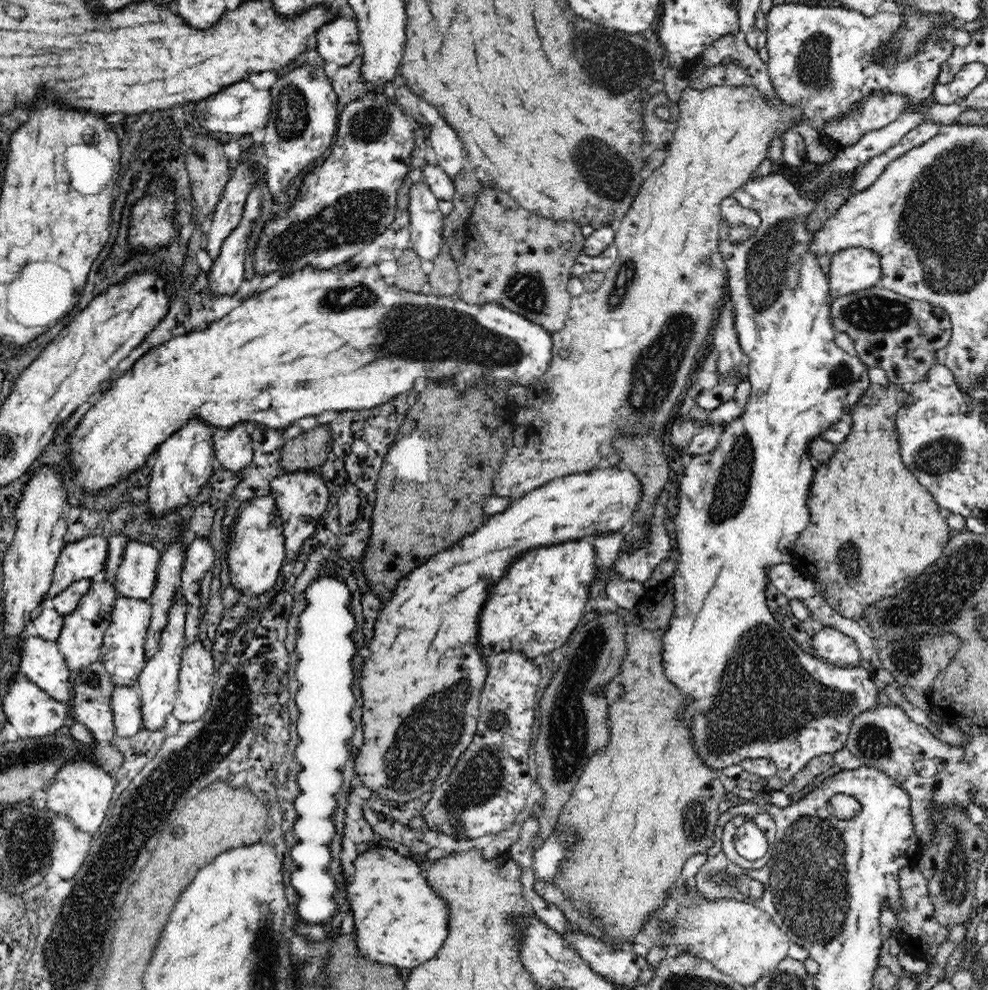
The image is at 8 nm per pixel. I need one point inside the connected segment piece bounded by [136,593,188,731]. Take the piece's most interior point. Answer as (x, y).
(157, 685)

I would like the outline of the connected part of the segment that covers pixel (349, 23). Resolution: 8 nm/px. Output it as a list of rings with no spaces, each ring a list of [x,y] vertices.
[[[336,16],[316,32],[314,46],[325,62],[336,62],[340,67],[348,66],[359,53],[359,32],[356,19]]]

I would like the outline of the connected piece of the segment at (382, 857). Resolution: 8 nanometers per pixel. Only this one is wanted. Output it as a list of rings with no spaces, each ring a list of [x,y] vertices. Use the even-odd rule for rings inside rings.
[[[380,848],[380,850],[370,850],[364,852],[356,862],[356,872],[354,876],[348,878],[348,900],[350,908],[354,912],[354,922],[356,922],[356,934],[358,934],[358,948],[370,956],[374,962],[380,964],[392,964],[398,968],[414,968],[430,958],[436,956],[438,948],[446,940],[446,920],[450,912],[446,912],[446,902],[430,890],[426,884],[426,878],[422,876],[422,870],[418,864],[410,858],[404,858],[400,854],[405,851],[394,852],[390,848]]]

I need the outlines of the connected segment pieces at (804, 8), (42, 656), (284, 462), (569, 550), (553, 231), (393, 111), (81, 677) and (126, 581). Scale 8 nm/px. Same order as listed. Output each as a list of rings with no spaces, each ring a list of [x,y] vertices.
[[[783,3],[773,5],[765,14],[767,18],[767,43],[765,47],[769,54],[768,72],[774,84],[776,96],[779,102],[786,106],[798,107],[804,118],[808,119],[818,132],[826,124],[842,114],[850,112],[856,102],[866,98],[870,93],[899,93],[907,96],[906,111],[912,111],[914,107],[920,107],[926,103],[926,116],[924,121],[932,120],[940,126],[956,123],[958,116],[964,108],[960,103],[942,105],[933,102],[932,94],[937,86],[936,78],[940,72],[940,64],[952,53],[955,45],[948,39],[941,40],[940,34],[934,28],[926,40],[918,46],[918,52],[914,56],[906,56],[902,62],[893,58],[893,36],[905,27],[905,21],[899,14],[893,12],[876,13],[868,17],[860,12],[848,9],[844,6],[822,7],[804,5],[800,3]]]
[[[32,633],[21,650],[19,671],[47,695],[66,703],[70,698],[70,669],[57,644]]]
[[[318,426],[285,442],[280,467],[283,472],[318,470],[330,454],[331,428]]]
[[[589,538],[543,545],[515,557],[503,573],[503,578],[490,586],[490,594],[482,604],[484,608],[478,614],[478,650],[482,651],[482,657],[488,659],[492,654],[502,651],[522,651],[526,658],[533,660],[540,654],[548,654],[568,642],[568,636],[583,617],[590,586],[597,576],[596,558],[596,549]]]
[[[490,187],[480,191],[482,194],[477,198],[472,216],[464,224],[465,253],[462,259],[456,261],[459,274],[456,296],[470,305],[501,305],[543,327],[548,333],[563,330],[573,298],[566,284],[575,273],[576,257],[582,253],[585,244],[581,224],[576,220],[554,220],[553,217],[538,216],[522,208],[517,200],[503,190],[492,190]]]
[[[368,93],[364,98],[360,100],[354,100],[349,102],[342,112],[339,114],[338,131],[333,140],[332,153],[327,159],[320,164],[320,166],[314,167],[314,170],[310,174],[304,174],[304,182],[300,186],[300,192],[298,192],[298,198],[292,202],[292,208],[286,212],[284,218],[276,218],[272,222],[268,221],[259,235],[257,245],[254,248],[254,260],[253,265],[255,270],[258,270],[260,274],[270,274],[276,272],[276,270],[298,270],[302,266],[310,266],[316,269],[329,269],[333,266],[339,265],[344,261],[349,261],[352,256],[356,256],[363,248],[368,246],[370,242],[375,241],[378,234],[382,234],[384,230],[390,228],[390,224],[394,222],[394,216],[398,210],[396,202],[396,194],[398,194],[398,188],[404,180],[404,176],[408,174],[408,164],[410,164],[410,158],[412,157],[412,150],[414,150],[414,122],[411,121],[410,116],[407,116],[396,100],[388,98],[386,94],[374,94]]]
[[[101,661],[80,670],[75,678],[75,720],[85,724],[98,742],[110,742],[116,734],[110,702],[114,688],[115,685]]]
[[[130,541],[125,548],[122,562],[115,569],[115,590],[120,597],[128,599],[150,600],[157,582],[157,568],[161,551],[140,541]]]

